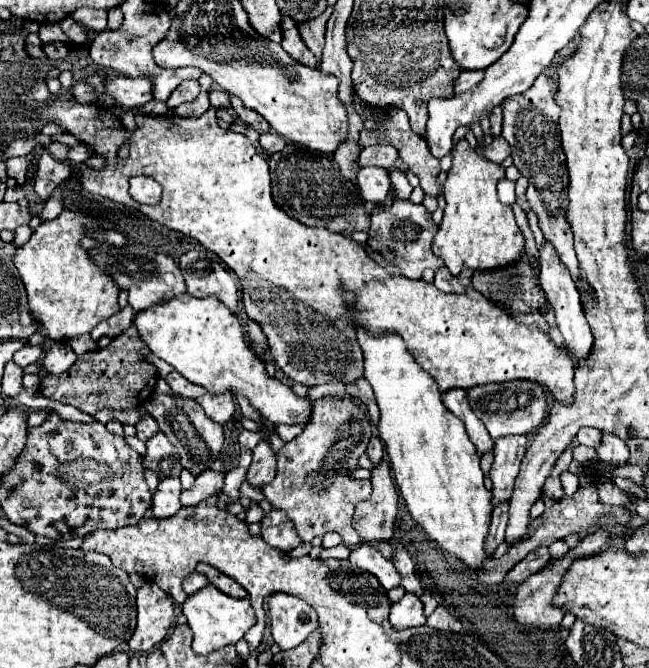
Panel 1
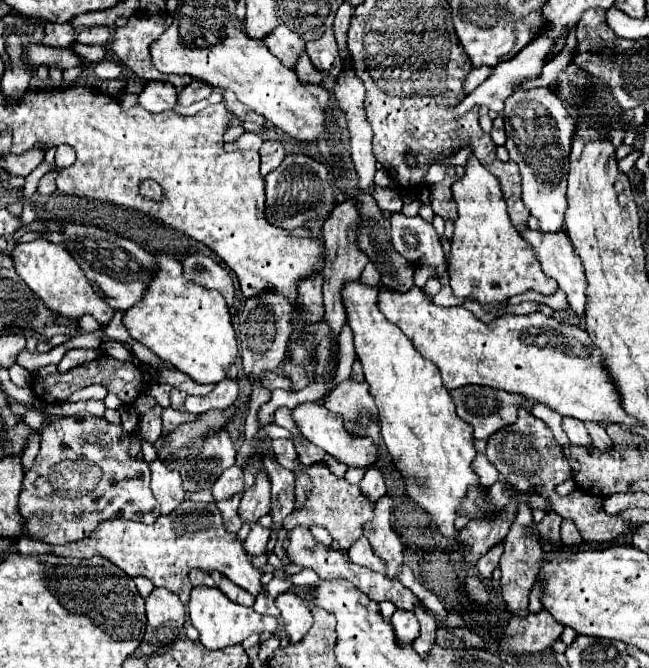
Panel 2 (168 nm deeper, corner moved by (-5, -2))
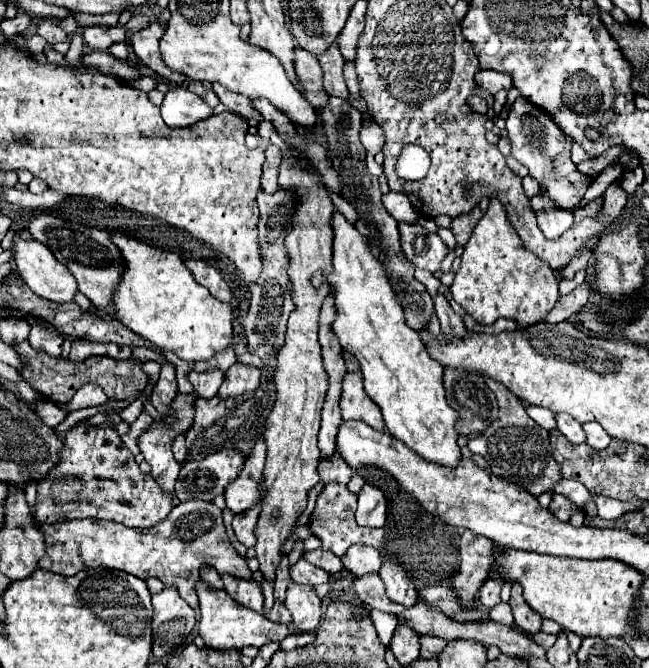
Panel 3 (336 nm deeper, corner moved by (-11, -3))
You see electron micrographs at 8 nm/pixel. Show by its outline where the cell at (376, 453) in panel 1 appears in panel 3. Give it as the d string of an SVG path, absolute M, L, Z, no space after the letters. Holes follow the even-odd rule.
M365 483L359 491L357 523L363 527L383 527L387 521L387 499L375 483Z

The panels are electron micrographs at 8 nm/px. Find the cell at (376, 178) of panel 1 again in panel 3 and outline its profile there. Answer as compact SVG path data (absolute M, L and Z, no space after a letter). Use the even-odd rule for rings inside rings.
M389 191L383 195L383 205L385 209L397 219L397 221L407 221L407 223L413 223L417 221L419 213L411 207L411 201L407 199L407 195L403 193L395 193L395 191Z

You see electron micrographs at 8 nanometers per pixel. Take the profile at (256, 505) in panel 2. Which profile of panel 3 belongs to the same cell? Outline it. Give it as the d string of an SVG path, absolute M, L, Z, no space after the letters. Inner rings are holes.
M259 503L251 511L243 515L235 515L233 519L233 531L245 547L255 545L255 519L259 519Z

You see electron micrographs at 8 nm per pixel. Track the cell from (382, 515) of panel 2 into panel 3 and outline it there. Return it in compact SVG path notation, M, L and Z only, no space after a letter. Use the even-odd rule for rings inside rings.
M385 555L383 567L379 571L379 577L383 579L385 587L387 587L387 595L391 601L401 603L405 607L411 607L417 599L415 595L415 587L413 581L407 577L407 573L401 569L399 561L395 555Z

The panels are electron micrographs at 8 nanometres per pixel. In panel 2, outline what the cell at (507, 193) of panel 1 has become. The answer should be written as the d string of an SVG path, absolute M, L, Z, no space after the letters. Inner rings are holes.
M527 228L523 240L533 246L545 276L557 280L559 288L567 294L571 308L577 314L585 314L585 274L581 270L581 260L573 254L573 246L569 246L567 234Z

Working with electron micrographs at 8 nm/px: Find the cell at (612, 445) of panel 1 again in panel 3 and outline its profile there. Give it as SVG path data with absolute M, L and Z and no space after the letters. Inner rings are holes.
M585 423L583 429L587 435L587 443L593 449L605 449L611 443L611 437L603 431L603 427L599 427L599 423Z

